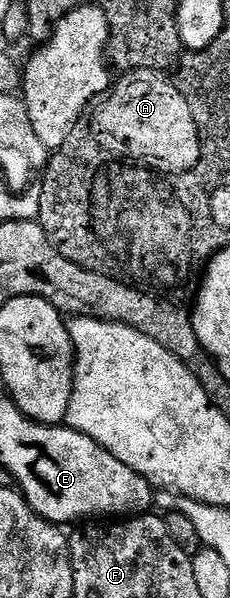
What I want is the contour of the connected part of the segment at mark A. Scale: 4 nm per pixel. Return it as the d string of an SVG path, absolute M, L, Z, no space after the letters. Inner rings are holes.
M134 69L111 85L100 109L91 113L90 129L97 142L113 157L151 159L154 167L187 168L191 171L200 160L198 126L190 102L162 72Z

